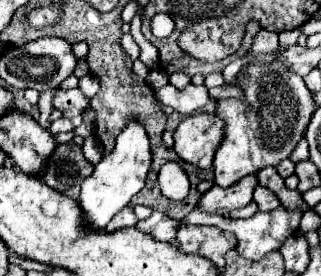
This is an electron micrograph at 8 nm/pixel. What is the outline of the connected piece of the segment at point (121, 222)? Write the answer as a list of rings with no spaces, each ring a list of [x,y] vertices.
[[[124,208],[124,212],[118,212],[114,218],[112,218],[112,224],[108,224],[106,232],[116,232],[120,228],[126,228],[126,226],[134,226],[138,222],[136,214],[132,212],[132,208]]]

